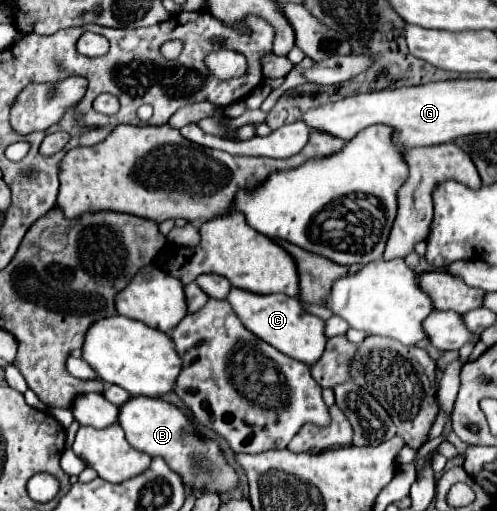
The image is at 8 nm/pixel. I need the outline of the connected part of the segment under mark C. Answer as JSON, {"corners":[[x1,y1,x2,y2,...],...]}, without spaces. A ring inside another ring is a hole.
{"corners":[[231,288,231,294,227,296,227,300,231,302,233,310,237,312,245,328,249,328,255,336,259,336,261,340,265,340,267,344,283,352,285,356,291,356,307,366,313,366,321,358,327,344,327,336,323,334,325,320,309,314,297,298,277,300,277,294,257,296,239,288]]}

